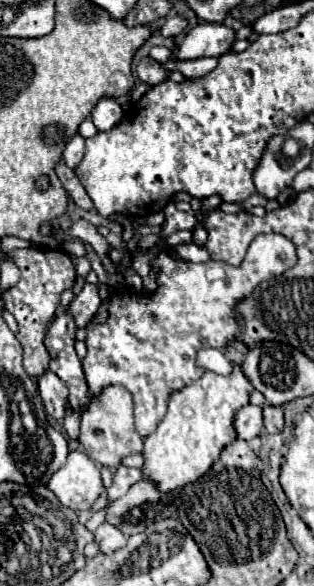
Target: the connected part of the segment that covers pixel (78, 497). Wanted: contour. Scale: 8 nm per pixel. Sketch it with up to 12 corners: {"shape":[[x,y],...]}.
{"shape":[[69,452],[47,488],[75,510],[101,496],[101,474],[83,452]]}

